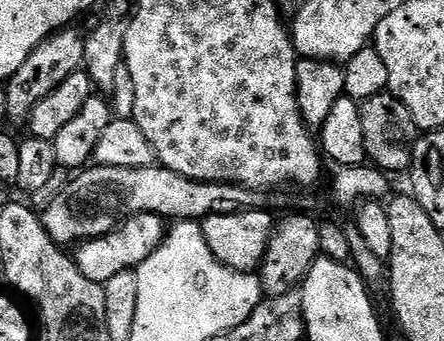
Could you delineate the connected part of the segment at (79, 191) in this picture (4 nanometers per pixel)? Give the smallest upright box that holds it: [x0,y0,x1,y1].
[41,164,270,248]

